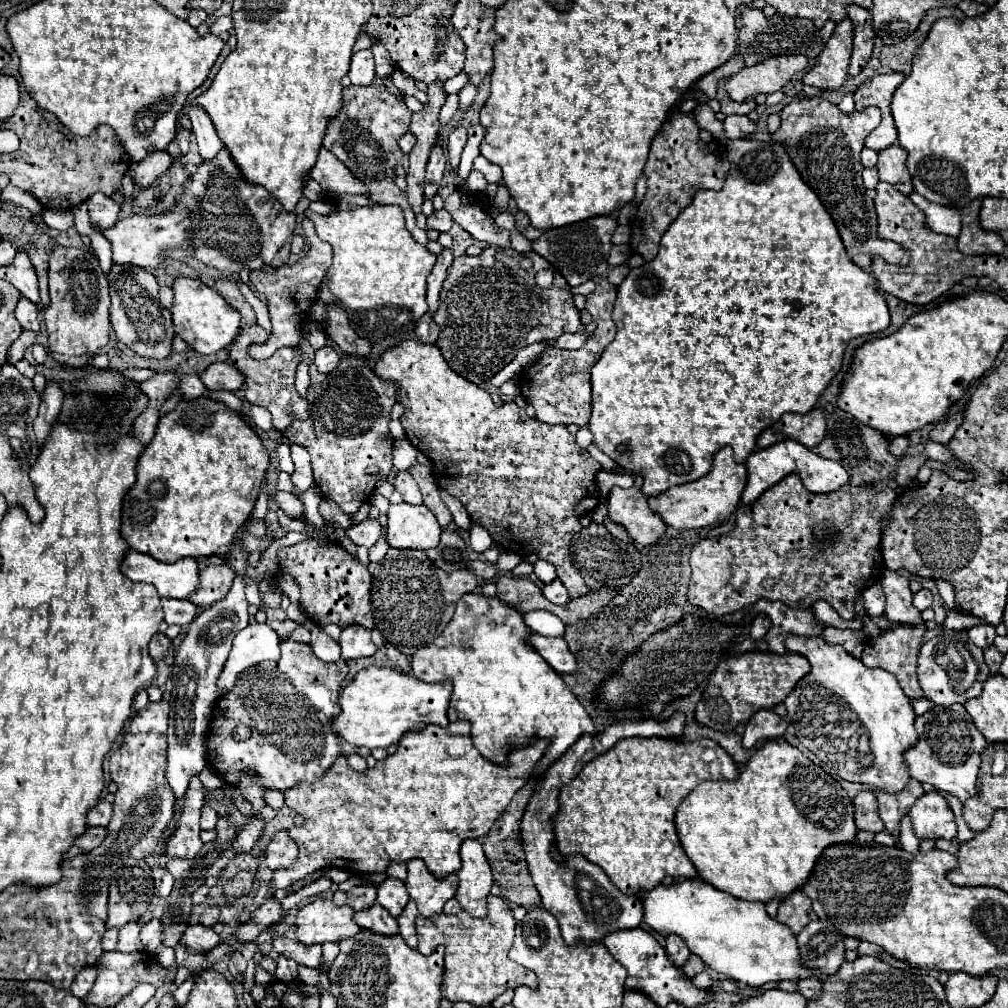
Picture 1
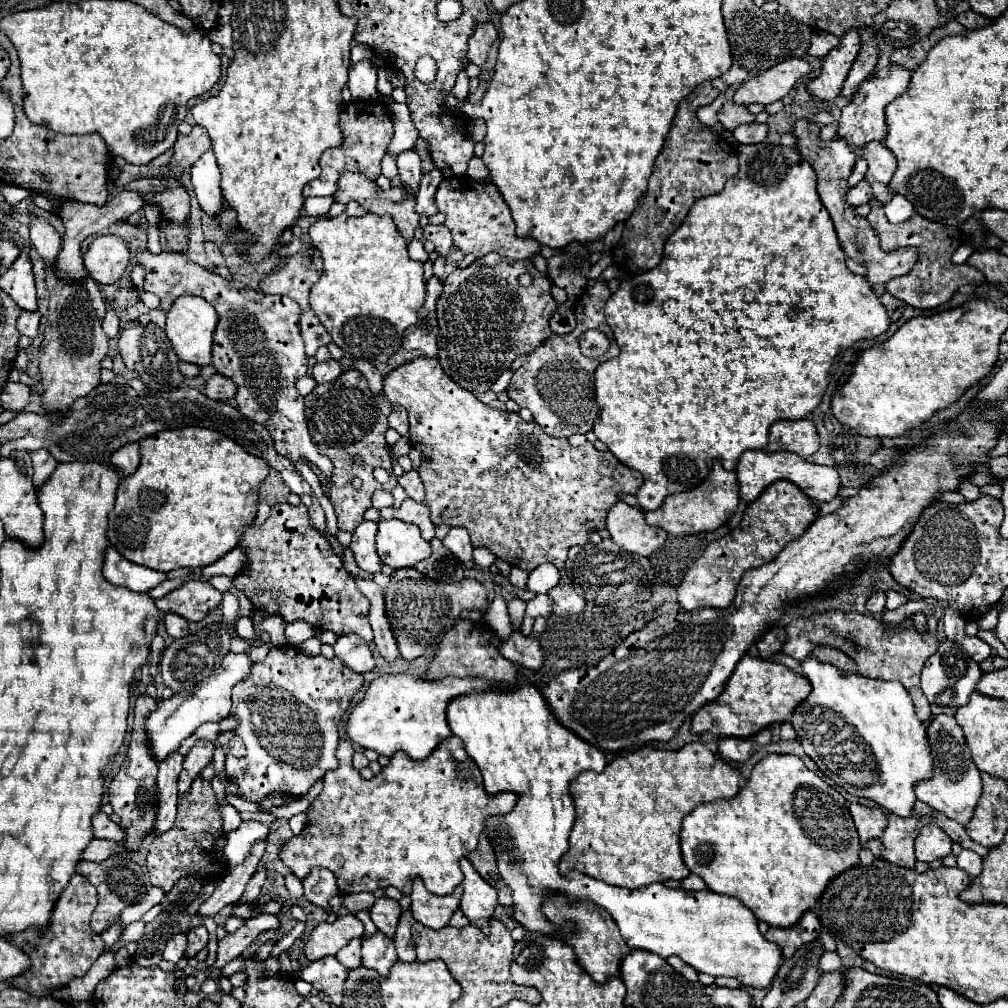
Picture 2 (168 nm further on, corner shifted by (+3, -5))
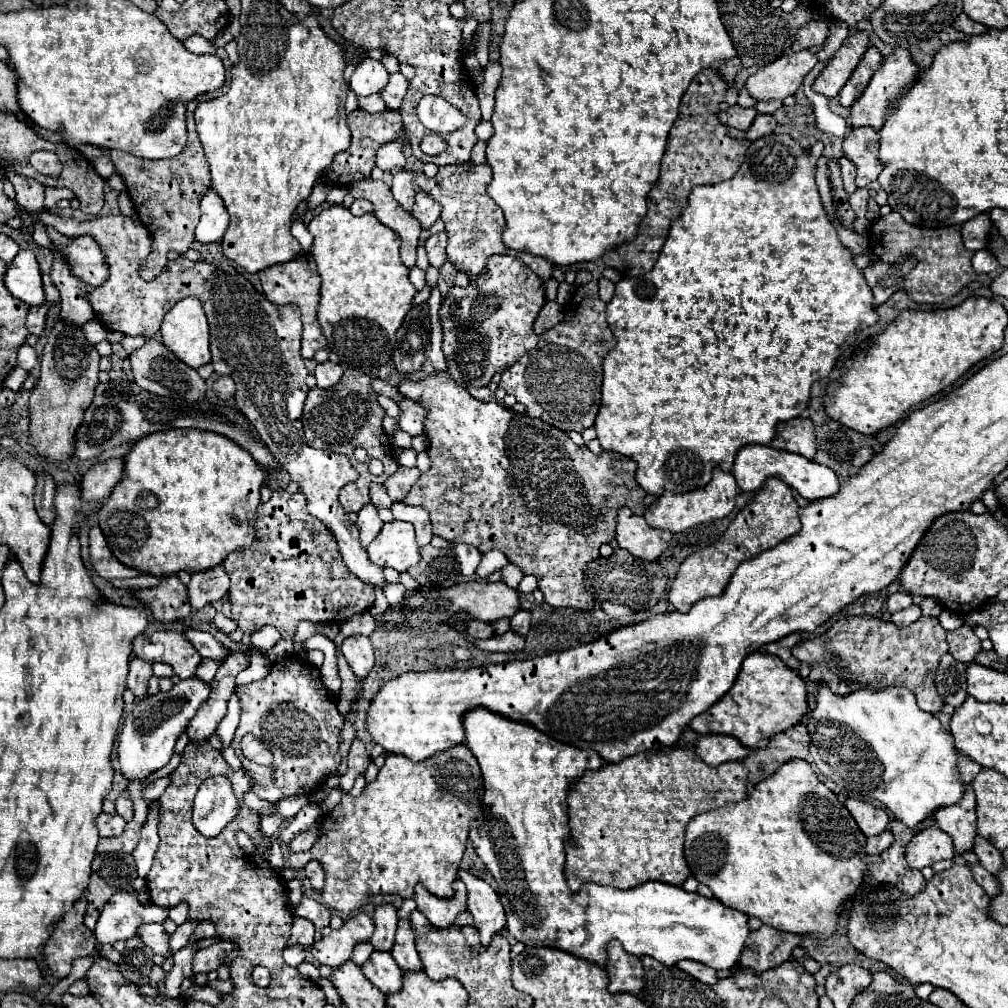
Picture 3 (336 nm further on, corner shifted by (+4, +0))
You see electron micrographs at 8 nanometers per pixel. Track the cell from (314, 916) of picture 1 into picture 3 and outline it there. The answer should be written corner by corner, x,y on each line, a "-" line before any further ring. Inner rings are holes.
358,912
354,918
346,920
342,928
332,930
328,936
314,942
310,946
310,954
316,962
334,968
338,966
338,962
346,962
352,954
354,944
368,940
372,932
374,932
372,918
364,912

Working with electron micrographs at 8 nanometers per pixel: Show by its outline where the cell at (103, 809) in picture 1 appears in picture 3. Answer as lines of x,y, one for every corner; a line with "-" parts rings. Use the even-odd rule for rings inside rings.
100,814
96,818
96,826
98,826
98,832
100,836
118,836
124,832
124,826
126,826
126,820
118,814

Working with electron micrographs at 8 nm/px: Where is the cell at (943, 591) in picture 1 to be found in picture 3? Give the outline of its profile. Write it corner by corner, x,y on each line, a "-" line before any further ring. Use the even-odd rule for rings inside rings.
960,626
956,630
948,630
946,632
946,640
948,640
948,648
950,654
960,660
960,662
974,662
976,654
982,650
980,646
980,638
974,634
974,630
970,626

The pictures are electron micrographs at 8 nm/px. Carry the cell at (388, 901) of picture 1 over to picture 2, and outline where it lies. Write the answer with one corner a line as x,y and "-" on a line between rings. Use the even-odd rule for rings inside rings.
381,897
381,899
377,899
375,905
371,907
369,915
371,915
373,923
377,925
377,929
379,929
383,935
387,935
389,939
393,939
397,921
399,921
399,917
401,917
401,907
399,907
399,903
393,901
393,899

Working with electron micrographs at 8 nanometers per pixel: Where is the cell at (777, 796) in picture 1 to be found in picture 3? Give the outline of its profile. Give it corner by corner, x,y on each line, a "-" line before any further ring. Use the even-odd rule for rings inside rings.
794,758
758,782
746,800
694,816
686,828
684,856
692,876
706,884
726,906
756,916
782,932
820,934
826,938
834,932
840,904
862,884
866,872
862,862
864,846
866,836
846,806
820,782
808,762

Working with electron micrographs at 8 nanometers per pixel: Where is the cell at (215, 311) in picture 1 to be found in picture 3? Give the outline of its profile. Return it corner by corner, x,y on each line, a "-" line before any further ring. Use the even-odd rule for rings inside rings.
194,296
182,298
164,316
162,342
188,366
200,368
210,362
208,348
208,322
202,302

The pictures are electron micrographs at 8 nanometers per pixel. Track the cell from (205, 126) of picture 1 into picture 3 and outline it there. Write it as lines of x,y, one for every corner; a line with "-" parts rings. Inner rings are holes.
208,186
206,194
200,198
200,222
196,228
198,242
218,242
228,228
228,214
222,198

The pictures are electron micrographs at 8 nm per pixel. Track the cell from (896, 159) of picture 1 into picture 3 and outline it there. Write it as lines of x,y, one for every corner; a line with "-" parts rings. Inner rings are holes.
854,128
842,144
844,156
850,158
856,166
856,184
858,188
868,186
882,172
882,162
878,160
878,134
866,128

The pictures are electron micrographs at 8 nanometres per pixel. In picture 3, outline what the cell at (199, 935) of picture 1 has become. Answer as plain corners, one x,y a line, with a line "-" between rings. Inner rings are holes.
142,924
138,928
138,934
142,936
144,944
154,950
154,954
160,954
164,958
172,956
172,950
170,950
170,944
168,944
170,934
164,930
162,924

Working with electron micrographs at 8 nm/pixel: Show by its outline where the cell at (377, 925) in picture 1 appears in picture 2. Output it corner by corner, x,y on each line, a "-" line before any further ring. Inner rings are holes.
377,933
363,941
363,967
379,971
379,975
387,977
395,961
397,961
397,953
393,939
387,939
385,935

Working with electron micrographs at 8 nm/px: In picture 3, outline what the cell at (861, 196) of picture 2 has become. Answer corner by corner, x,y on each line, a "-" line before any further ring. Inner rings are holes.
858,188
854,194
850,194
850,208
856,212
856,218
864,220
866,214
866,202
868,202
868,188

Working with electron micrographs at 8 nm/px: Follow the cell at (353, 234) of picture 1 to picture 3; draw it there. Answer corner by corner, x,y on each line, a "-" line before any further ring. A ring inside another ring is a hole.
344,206
324,208
314,220
308,224
308,230
314,236
314,244
310,254
318,262
318,274
322,278
320,286
320,304
318,304
318,322
322,332
330,344
330,350
340,356
340,362
348,368
360,368
368,376
380,376
382,380
398,386
400,372
392,362
392,350
396,342
396,330
402,326
404,316
412,308
416,288
408,280
408,268
402,264
398,256
400,238
394,230
378,222
374,214
354,216

